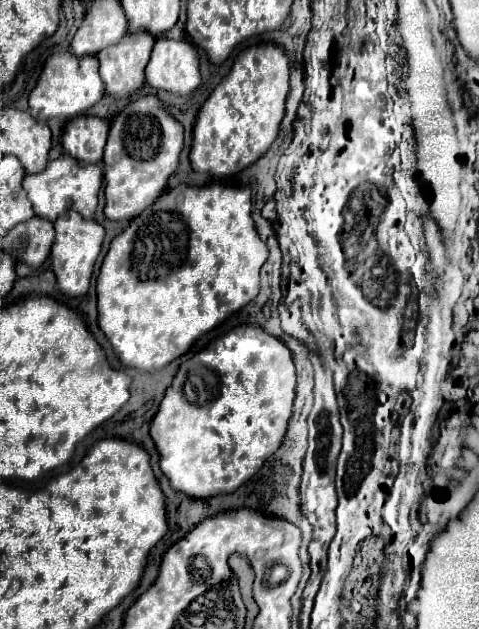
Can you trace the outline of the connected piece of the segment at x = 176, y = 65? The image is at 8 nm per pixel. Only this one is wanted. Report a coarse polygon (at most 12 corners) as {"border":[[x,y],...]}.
{"border":[[157,38],[145,80],[189,94],[201,84],[187,40]]}

